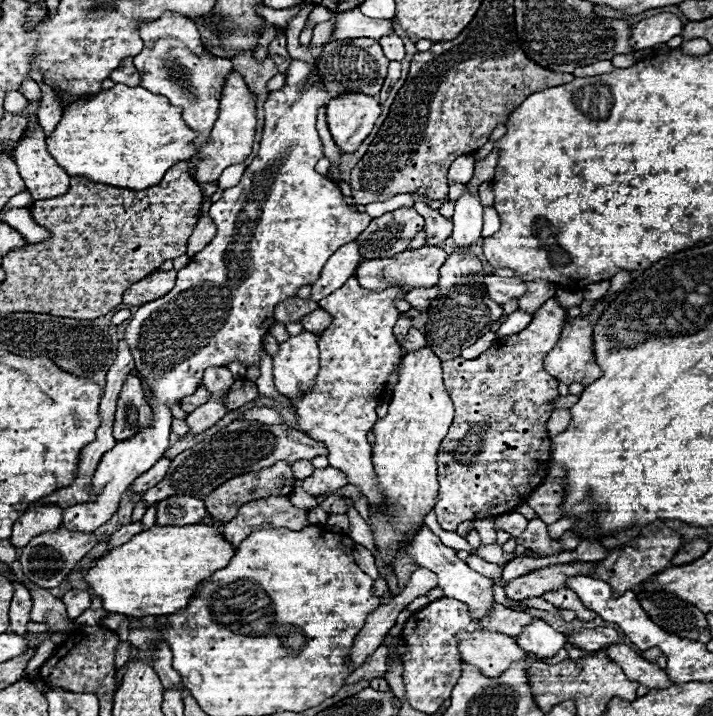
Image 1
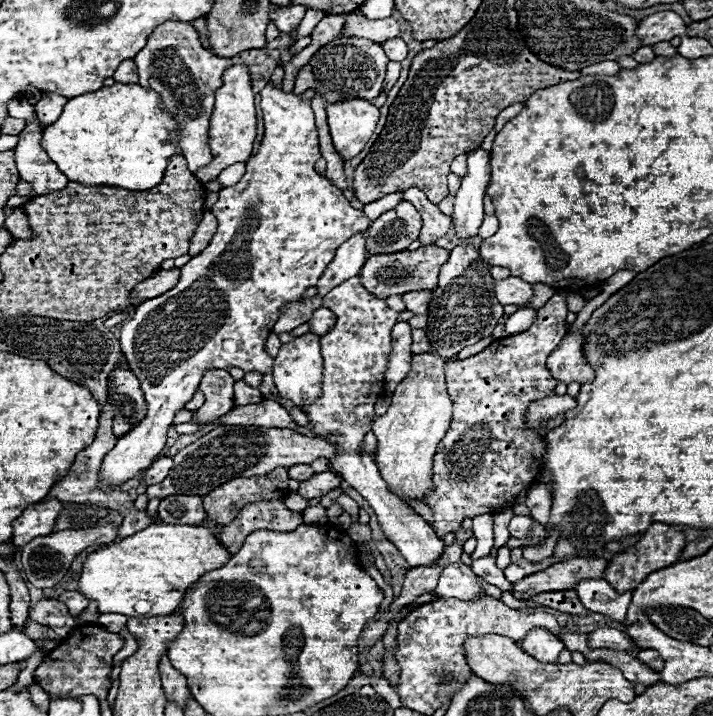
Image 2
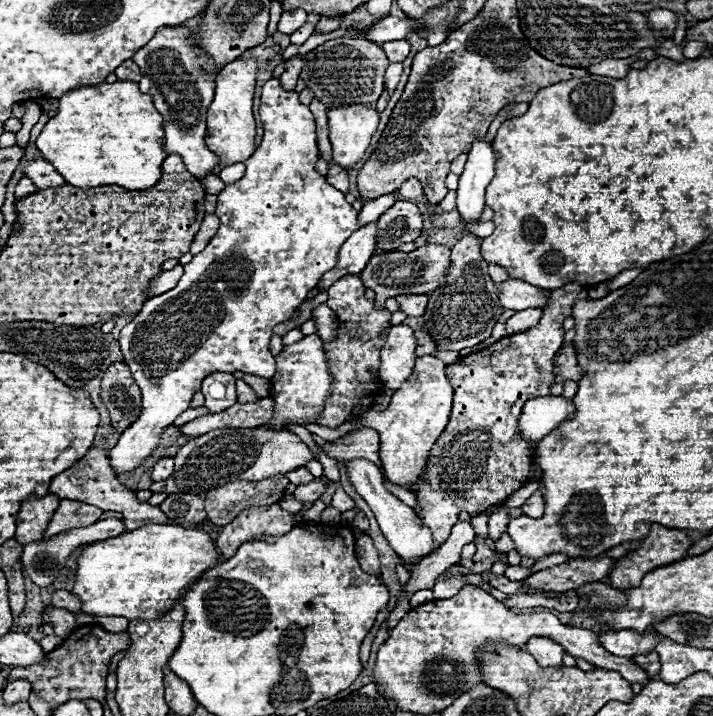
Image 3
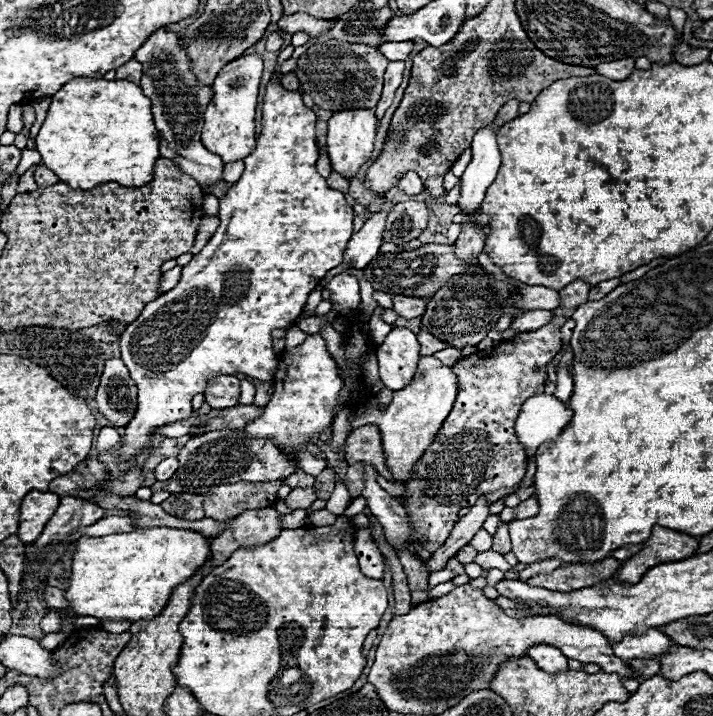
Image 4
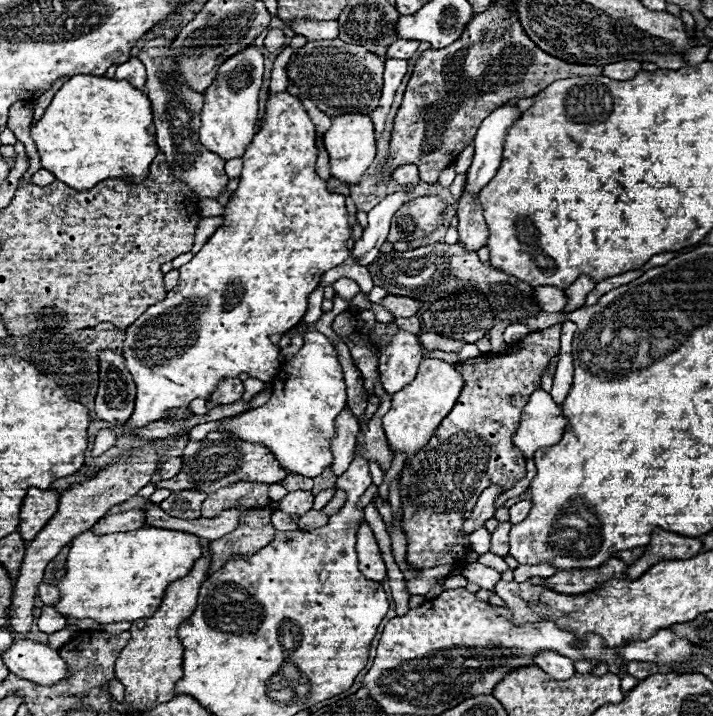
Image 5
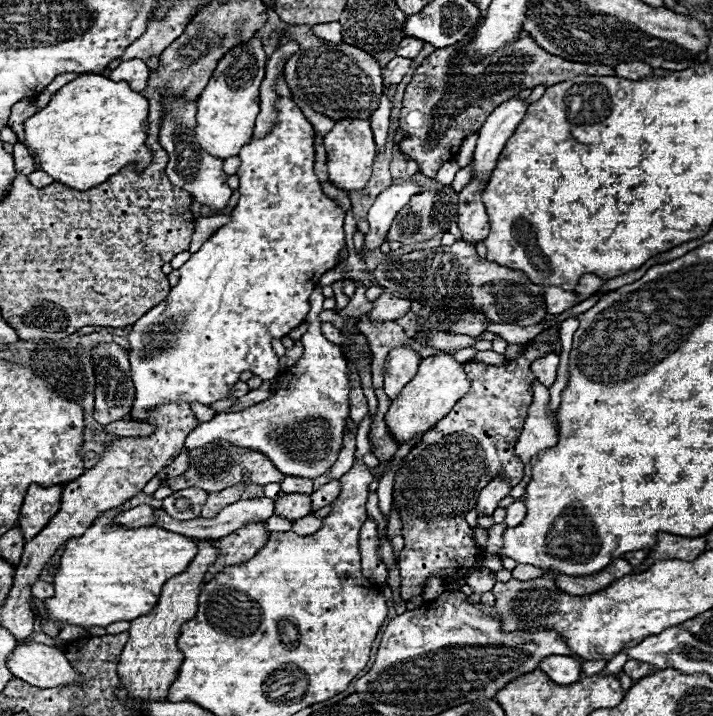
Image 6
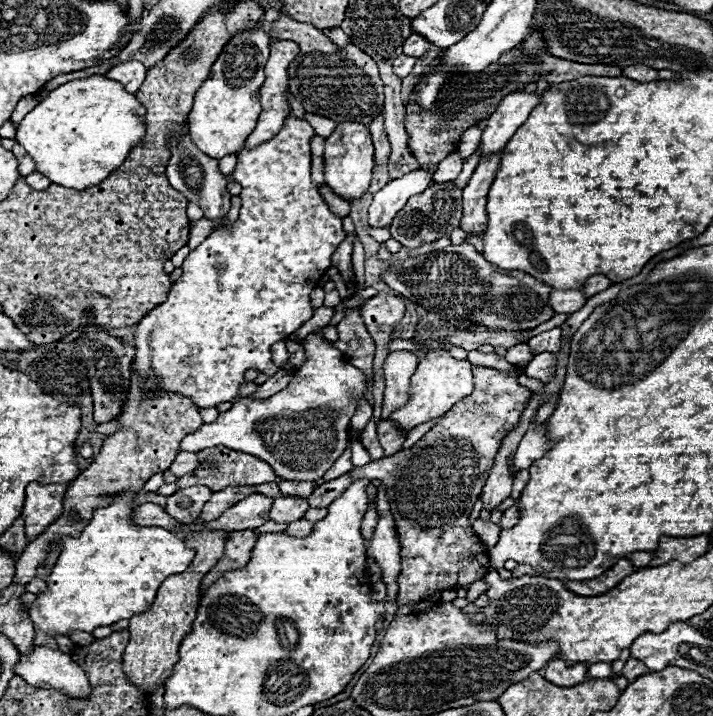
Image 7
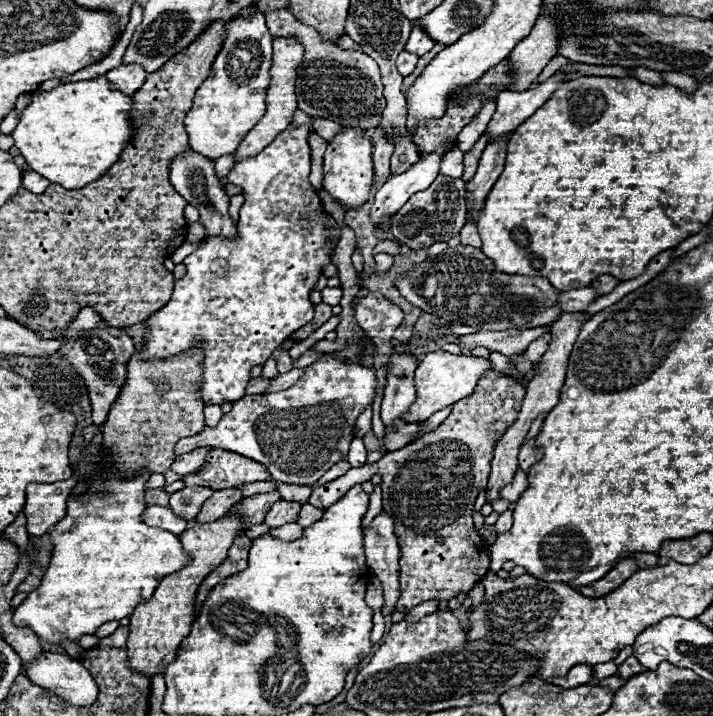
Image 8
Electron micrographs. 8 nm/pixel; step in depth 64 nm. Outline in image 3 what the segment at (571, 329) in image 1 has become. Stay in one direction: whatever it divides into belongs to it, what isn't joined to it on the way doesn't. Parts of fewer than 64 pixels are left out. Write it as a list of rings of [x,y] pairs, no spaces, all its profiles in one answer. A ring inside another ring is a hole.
[[[568,344],[568,346],[562,346],[562,350],[558,352],[556,360],[556,372],[558,372],[558,380],[580,380],[582,378],[582,368],[576,364],[576,352],[574,352],[574,346]]]

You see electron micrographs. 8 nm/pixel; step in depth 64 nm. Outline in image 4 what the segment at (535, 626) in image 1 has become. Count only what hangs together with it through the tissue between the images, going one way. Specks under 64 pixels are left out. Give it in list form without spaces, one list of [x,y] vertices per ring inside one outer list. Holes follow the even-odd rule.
[[[540,644],[536,648],[530,648],[528,656],[534,658],[534,662],[538,664],[538,668],[542,668],[544,672],[560,674],[560,672],[568,670],[568,658],[562,656],[562,652],[558,652],[558,648]]]

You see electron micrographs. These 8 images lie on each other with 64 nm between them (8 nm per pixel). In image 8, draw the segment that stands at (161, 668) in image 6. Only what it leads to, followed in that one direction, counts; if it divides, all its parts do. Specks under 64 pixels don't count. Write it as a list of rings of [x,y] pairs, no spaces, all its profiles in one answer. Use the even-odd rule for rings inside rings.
[[[230,510],[216,522],[192,526],[178,536],[182,548],[190,554],[190,562],[182,570],[164,576],[152,598],[134,608],[130,616],[130,636],[128,636],[128,658],[132,670],[152,678],[154,674],[162,674],[166,666],[176,658],[176,650],[180,642],[188,636],[190,626],[194,622],[194,600],[198,586],[214,568],[218,568],[218,564],[226,560],[230,544],[240,534],[244,534],[242,514]]]

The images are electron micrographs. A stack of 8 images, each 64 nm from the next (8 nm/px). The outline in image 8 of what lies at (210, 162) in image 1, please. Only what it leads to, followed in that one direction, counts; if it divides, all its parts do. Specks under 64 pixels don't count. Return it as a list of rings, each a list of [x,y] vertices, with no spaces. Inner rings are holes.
[[[262,12],[242,16],[226,26],[226,36],[212,64],[210,76],[196,90],[194,104],[184,118],[190,148],[206,158],[232,154],[244,136],[258,124],[266,112],[266,88],[270,86],[272,36]]]

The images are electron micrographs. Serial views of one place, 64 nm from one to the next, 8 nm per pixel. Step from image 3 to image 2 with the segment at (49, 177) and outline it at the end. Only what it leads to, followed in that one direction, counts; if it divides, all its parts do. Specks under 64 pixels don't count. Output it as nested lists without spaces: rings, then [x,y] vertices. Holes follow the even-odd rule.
[[[36,120],[28,122],[14,150],[20,178],[32,184],[32,196],[62,190],[68,184],[68,178],[56,168],[56,164],[42,150],[40,138],[42,130],[38,128],[38,122]]]

